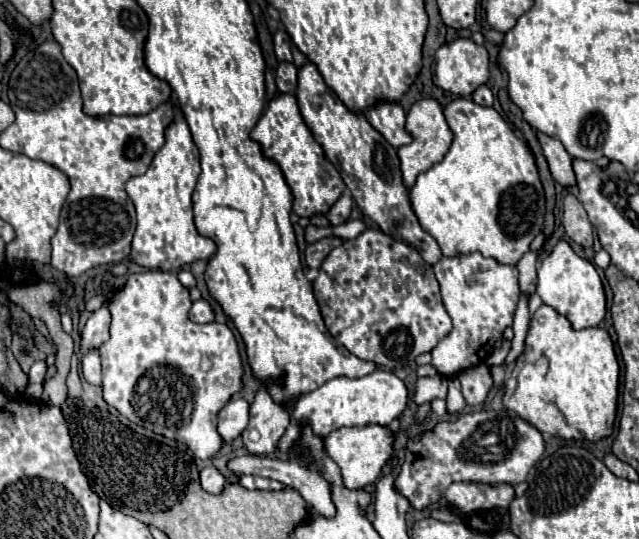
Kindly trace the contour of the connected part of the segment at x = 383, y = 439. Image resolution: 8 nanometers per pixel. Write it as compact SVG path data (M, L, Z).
M365 425L365 427L341 427L335 429L325 439L325 451L327 455L339 465L343 483L349 489L365 487L369 483L375 483L381 475L381 469L391 459L395 447L395 433L385 425Z

